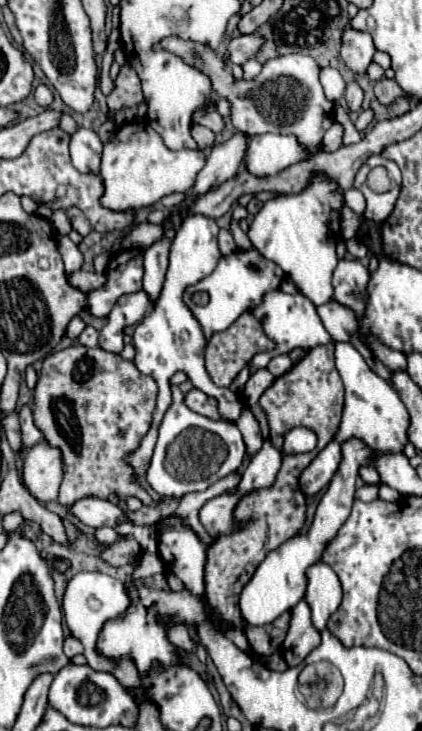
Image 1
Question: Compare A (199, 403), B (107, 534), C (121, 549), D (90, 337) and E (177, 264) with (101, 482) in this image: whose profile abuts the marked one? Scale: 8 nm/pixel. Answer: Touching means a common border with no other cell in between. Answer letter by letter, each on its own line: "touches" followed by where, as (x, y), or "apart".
A: apart
B: apart
C: apart
D: touches (87, 346)
E: touches (151, 419)

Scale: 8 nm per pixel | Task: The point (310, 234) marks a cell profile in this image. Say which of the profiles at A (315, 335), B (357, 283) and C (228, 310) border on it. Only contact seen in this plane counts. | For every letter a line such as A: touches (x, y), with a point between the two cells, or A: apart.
A: touches (309, 298)
B: touches (332, 278)
C: touches (270, 260)

